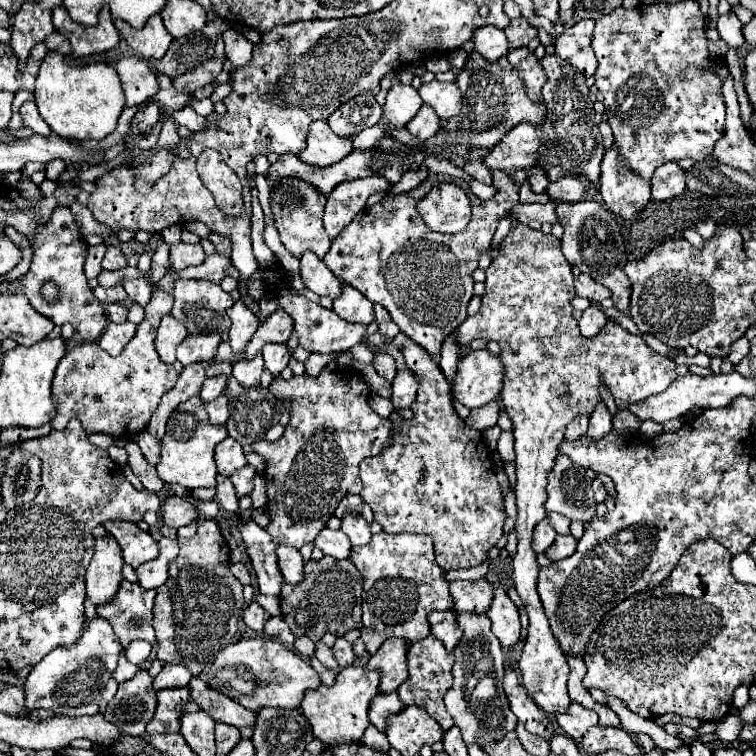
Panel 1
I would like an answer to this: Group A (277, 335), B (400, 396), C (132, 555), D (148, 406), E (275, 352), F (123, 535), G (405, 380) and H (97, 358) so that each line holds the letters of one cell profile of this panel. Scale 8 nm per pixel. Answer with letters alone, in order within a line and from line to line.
A
B G
C F
D H
E

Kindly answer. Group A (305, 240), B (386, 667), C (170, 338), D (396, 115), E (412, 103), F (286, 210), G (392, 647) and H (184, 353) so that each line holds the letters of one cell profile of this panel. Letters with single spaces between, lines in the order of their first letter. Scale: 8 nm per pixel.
A F
B G
C
D E
H

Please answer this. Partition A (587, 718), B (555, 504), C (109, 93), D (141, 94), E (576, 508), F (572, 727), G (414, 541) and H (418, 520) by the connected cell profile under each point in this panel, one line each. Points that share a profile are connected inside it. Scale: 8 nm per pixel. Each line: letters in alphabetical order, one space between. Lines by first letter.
A F
B E
C
D
G
H

